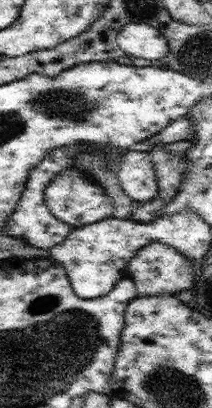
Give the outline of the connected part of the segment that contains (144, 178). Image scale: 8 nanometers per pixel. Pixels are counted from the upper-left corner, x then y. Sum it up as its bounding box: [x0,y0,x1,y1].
[119,148,159,203]

